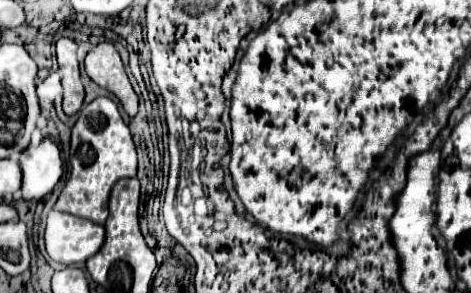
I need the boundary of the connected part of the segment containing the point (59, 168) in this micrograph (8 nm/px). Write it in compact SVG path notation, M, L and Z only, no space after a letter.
M47 135L37 145L29 145L21 157L23 199L41 199L59 183L63 175L63 159L59 143Z

